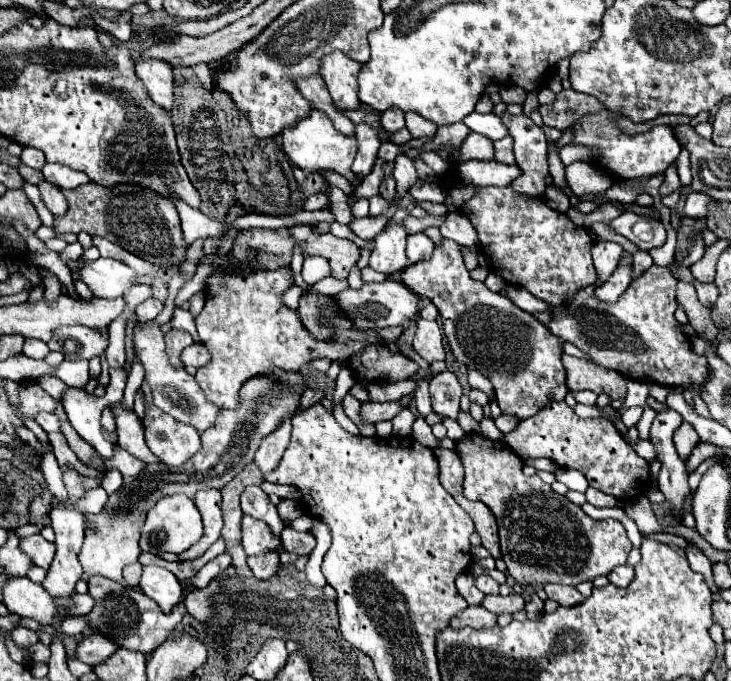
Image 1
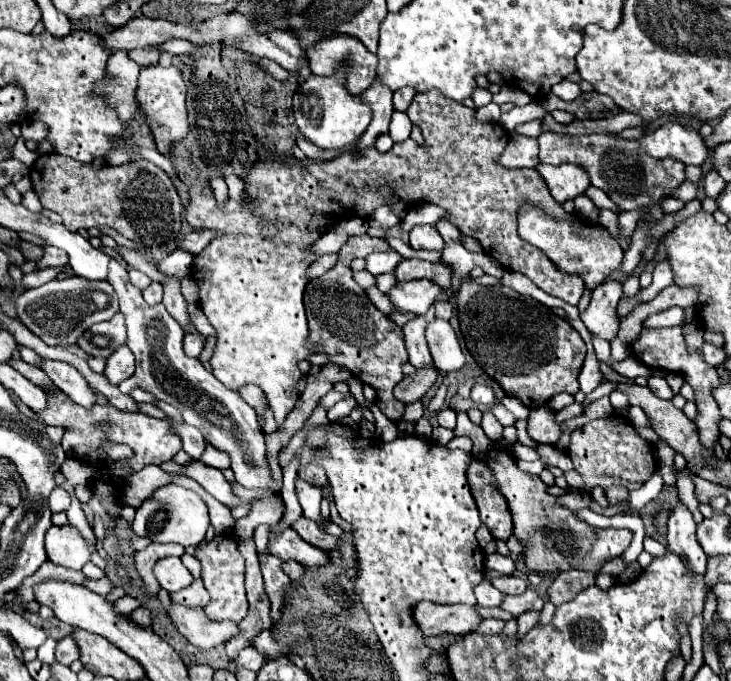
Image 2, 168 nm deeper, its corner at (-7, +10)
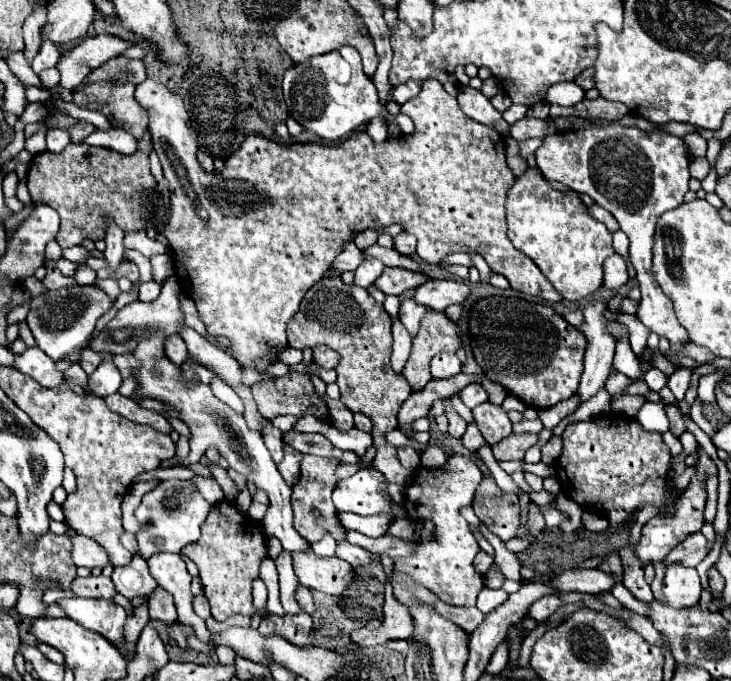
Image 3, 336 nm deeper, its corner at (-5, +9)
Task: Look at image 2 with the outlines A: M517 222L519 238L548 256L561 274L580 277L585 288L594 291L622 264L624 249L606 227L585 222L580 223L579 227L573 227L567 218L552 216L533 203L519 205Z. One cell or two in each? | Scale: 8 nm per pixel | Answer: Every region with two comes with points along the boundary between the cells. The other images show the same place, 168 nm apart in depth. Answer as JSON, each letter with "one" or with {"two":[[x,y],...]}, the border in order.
{"A":"one"}

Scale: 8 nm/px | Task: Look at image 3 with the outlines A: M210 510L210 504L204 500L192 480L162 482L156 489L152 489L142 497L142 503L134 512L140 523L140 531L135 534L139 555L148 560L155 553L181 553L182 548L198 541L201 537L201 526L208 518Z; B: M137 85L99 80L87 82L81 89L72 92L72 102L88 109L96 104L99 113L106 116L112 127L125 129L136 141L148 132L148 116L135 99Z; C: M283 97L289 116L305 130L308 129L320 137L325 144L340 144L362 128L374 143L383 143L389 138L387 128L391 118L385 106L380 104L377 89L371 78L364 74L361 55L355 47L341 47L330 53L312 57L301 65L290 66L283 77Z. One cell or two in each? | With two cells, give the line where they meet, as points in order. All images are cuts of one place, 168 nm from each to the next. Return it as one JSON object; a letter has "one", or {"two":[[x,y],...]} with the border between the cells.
{"A":"one","B":"one","C":{"two":[[388,120],[381,116],[376,116],[362,127]]}}

